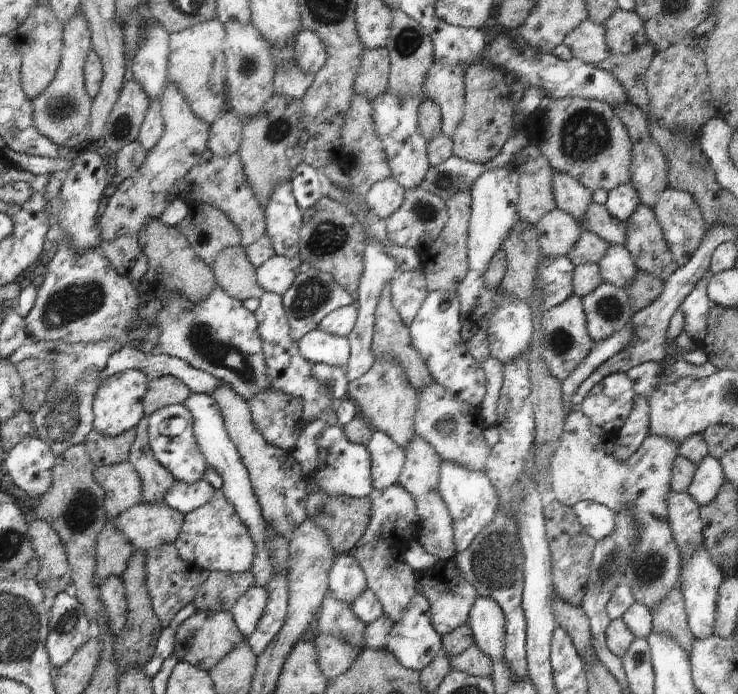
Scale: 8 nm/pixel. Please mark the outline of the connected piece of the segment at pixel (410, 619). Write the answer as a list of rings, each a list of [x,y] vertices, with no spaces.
[[[416,590],[402,620],[394,622],[394,626],[390,628],[390,634],[386,636],[386,650],[398,660],[402,668],[421,672],[422,668],[426,668],[434,660],[440,648],[443,648],[440,634],[433,630],[430,622],[430,602],[424,594]]]

